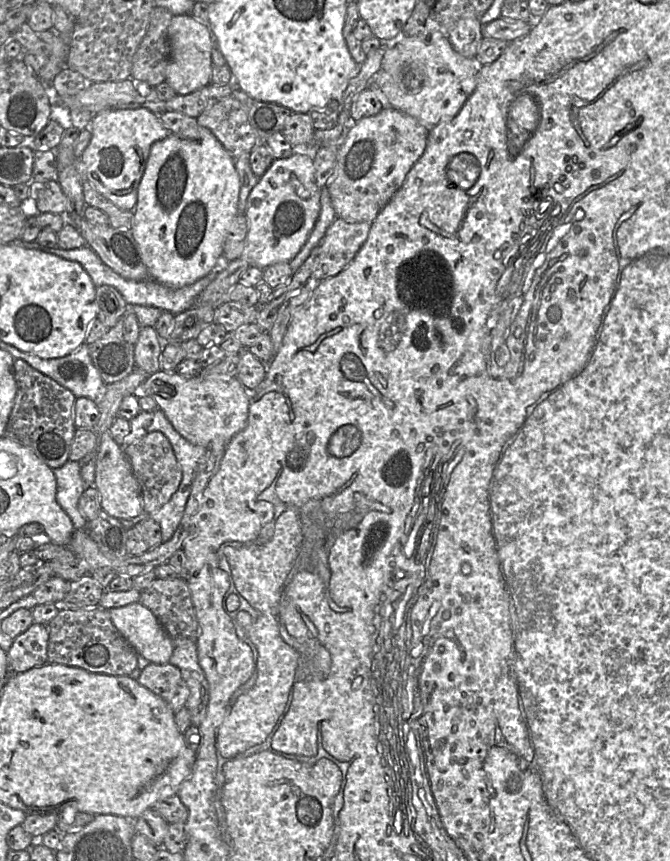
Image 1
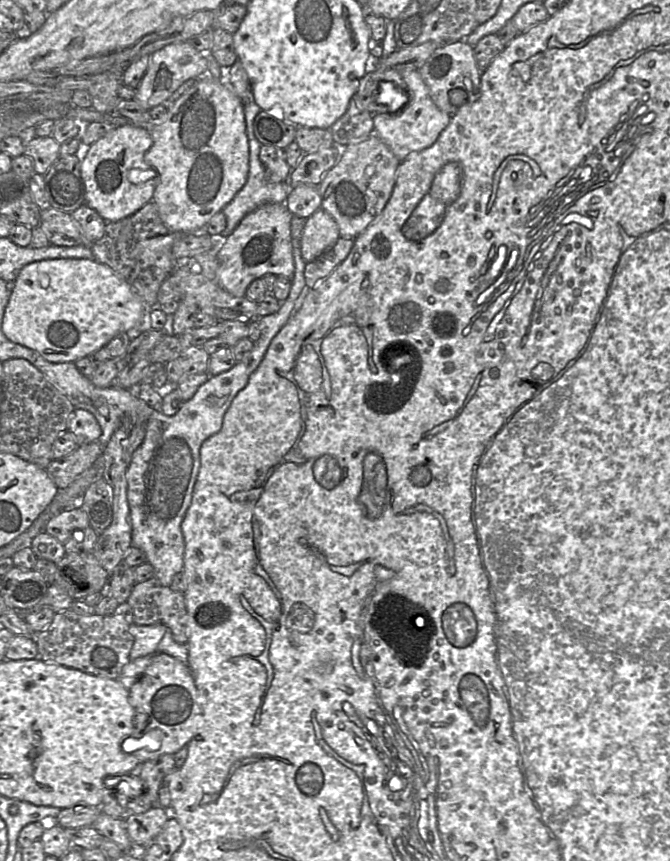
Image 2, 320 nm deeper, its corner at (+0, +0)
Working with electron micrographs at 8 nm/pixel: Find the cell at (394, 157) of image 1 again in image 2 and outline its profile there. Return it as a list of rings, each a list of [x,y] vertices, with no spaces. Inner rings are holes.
[[[376,134],[342,149],[339,160],[319,184],[321,208],[338,224],[340,237],[356,238],[381,213],[392,194],[400,162]]]

